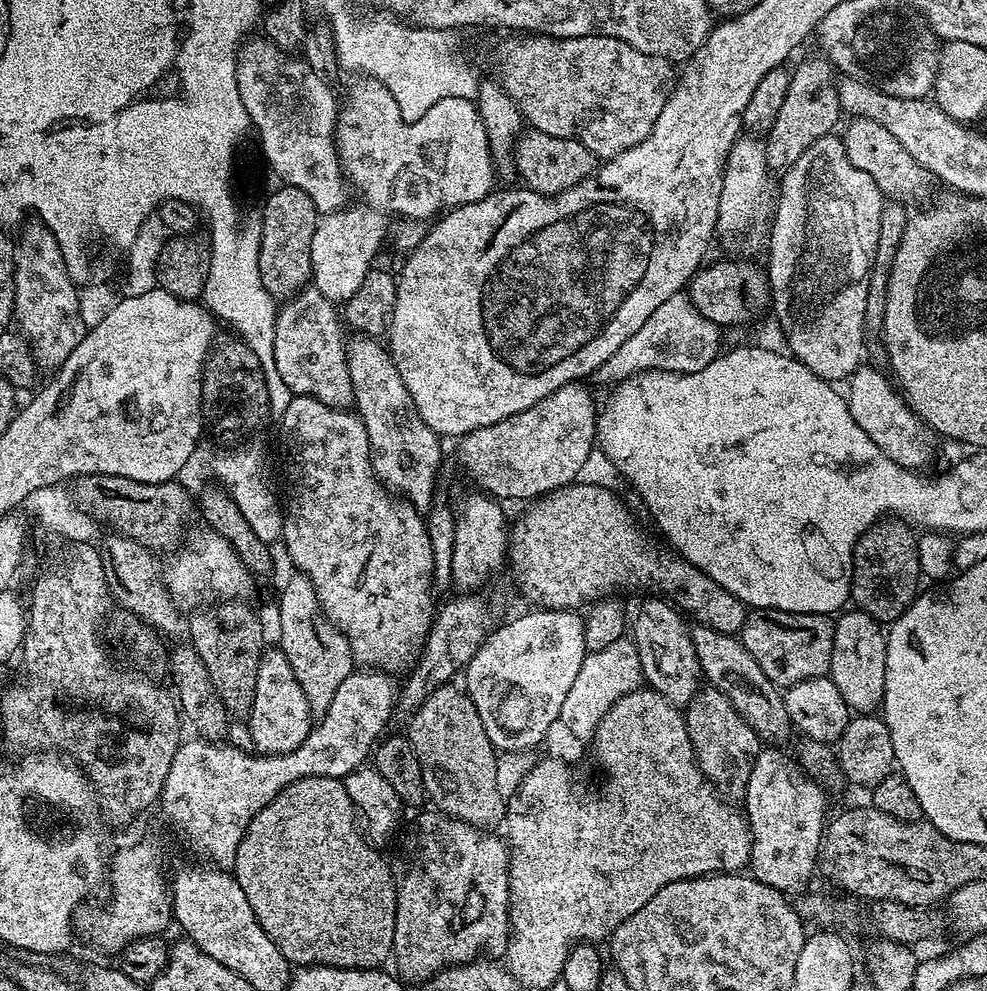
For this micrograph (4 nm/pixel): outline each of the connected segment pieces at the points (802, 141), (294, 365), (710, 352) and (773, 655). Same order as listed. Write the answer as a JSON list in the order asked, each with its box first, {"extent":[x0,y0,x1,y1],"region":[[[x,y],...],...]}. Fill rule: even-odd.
[{"extent":[770,64,842,148],"region":[[[802,64],[796,73],[791,73],[788,88],[782,98],[782,106],[770,125],[778,147],[788,148],[794,144],[797,148],[802,148],[812,140],[831,133],[828,131],[839,122],[840,114],[842,115],[839,95],[831,86],[832,78],[824,64]]]},{"extent":[270,286,353,406],"region":[[[305,286],[295,296],[285,299],[276,313],[274,342],[270,354],[276,359],[276,372],[290,386],[293,394],[313,396],[323,404],[348,406],[353,403],[352,379],[348,369],[348,349],[346,336],[340,333],[340,320],[336,317],[337,305],[315,286]]]},{"extent":[614,292,720,372],"region":[[[674,292],[660,302],[635,334],[621,341],[614,364],[626,372],[674,369],[697,372],[716,359],[720,333],[719,325],[704,317],[687,293]],[[678,356],[679,362],[676,360]]]},{"extent":[738,607,834,686],"region":[[[753,607],[738,633],[740,643],[754,654],[773,685],[791,686],[815,676],[828,676],[834,650],[834,620],[822,612],[787,612],[781,608]]]}]

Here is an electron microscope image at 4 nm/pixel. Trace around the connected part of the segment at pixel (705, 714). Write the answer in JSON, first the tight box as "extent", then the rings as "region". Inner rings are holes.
{"extent":[686,687,762,797],"region":[[[705,687],[686,712],[686,721],[691,731],[696,763],[700,767],[700,771],[710,781],[712,788],[721,797],[743,797],[747,793],[750,782],[754,750],[761,747],[762,740],[755,729],[751,727],[748,719],[740,712],[739,707],[728,701],[727,694],[719,692],[716,689],[719,687],[710,687],[714,688]]]}

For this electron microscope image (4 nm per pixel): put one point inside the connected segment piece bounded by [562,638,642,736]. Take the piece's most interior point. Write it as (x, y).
(605, 675)

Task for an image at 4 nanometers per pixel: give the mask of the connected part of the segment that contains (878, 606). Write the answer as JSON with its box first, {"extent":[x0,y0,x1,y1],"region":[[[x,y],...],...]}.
{"extent":[851,518,922,622],"region":[[[881,518],[860,535],[852,551],[851,599],[856,599],[857,609],[869,612],[878,622],[897,620],[918,595],[916,587],[922,573],[916,545],[918,536],[911,527],[911,523],[900,518]]]}

